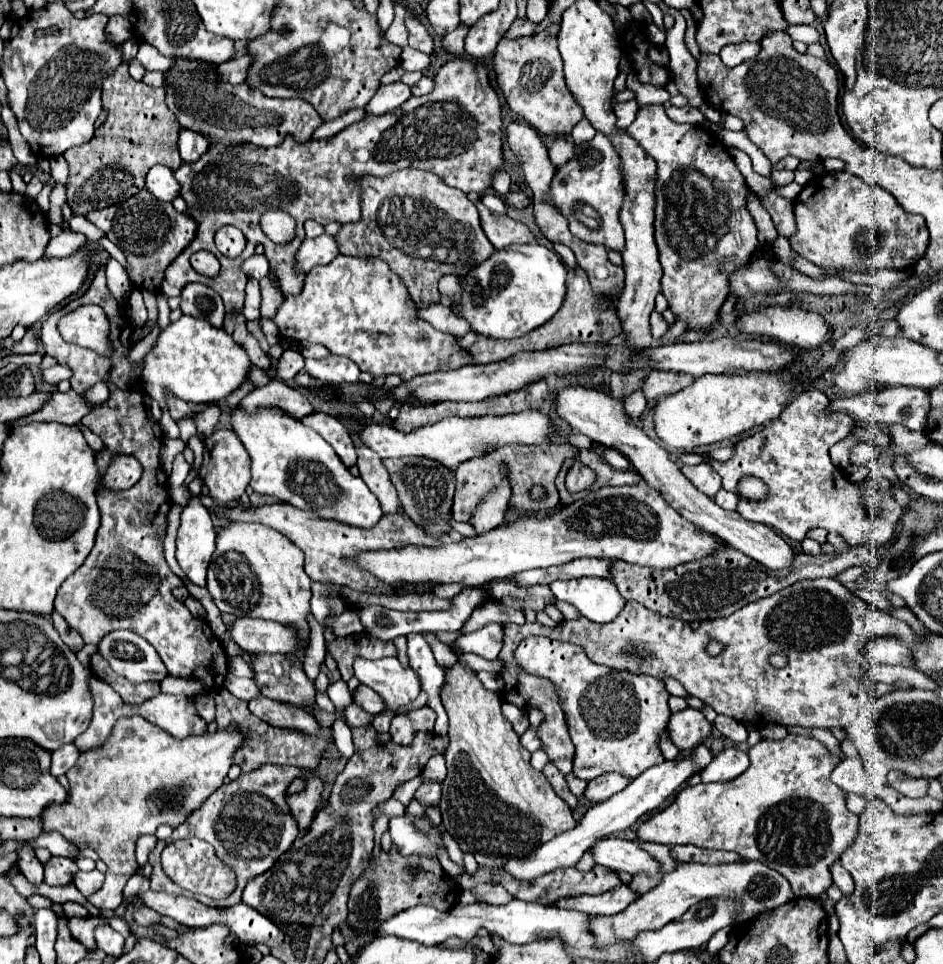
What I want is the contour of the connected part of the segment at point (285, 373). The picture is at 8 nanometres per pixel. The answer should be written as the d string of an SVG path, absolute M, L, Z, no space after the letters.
M287 350L281 354L281 358L277 360L277 368L275 368L275 374L279 380L283 382L293 382L295 374L303 368L303 356L299 352L293 352L293 350Z

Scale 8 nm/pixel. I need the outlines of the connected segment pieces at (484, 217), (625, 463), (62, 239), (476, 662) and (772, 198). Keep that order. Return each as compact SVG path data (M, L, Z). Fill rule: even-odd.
M479 206L479 214L483 230L497 250L503 250L511 244L529 244L535 240L533 232L523 222L513 220L507 214L495 214L485 206Z
M615 449L606 450L603 453L603 458L616 470L624 471L631 467L629 460Z
M63 232L57 238L51 238L51 242L45 248L43 258L45 260L53 260L53 258L67 258L73 252L79 250L79 246L85 244L85 236L79 232Z
M463 653L458 657L458 660L476 672L488 671L498 673L503 666L503 662L499 659L489 661L473 653Z
M775 189L771 190L767 198L759 198L764 208L771 214L777 232L791 238L795 234L795 218L793 218L793 202L779 196Z

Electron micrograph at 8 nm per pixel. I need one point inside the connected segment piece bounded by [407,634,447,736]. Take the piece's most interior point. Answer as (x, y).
(420, 653)

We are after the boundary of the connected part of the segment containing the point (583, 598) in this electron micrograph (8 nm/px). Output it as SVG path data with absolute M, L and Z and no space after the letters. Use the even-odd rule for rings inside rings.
M575 578L551 582L551 592L557 600L573 604L591 622L611 622L625 600L621 598L613 580L607 578Z

